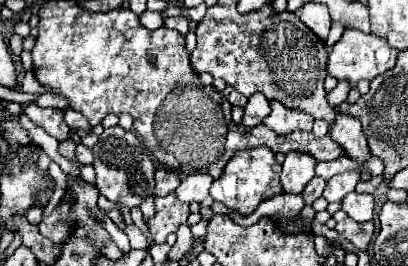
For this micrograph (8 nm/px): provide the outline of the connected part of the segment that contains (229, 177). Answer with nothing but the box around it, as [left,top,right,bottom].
[210,145,282,215]

